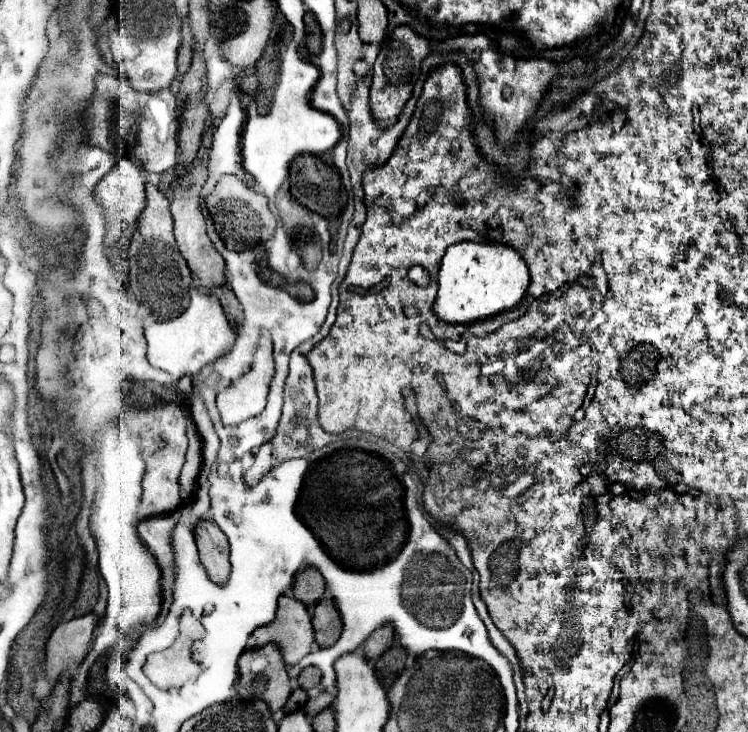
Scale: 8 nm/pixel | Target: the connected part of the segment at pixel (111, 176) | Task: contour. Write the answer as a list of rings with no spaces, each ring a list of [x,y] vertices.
[[[121,158],[113,166],[113,170],[95,186],[95,194],[105,210],[105,216],[107,216],[107,246],[109,248],[113,244],[117,244],[121,232],[129,224],[135,224],[139,214],[143,212],[143,208],[145,208],[145,184],[147,184],[147,178],[145,178],[143,164],[133,160],[133,158]]]

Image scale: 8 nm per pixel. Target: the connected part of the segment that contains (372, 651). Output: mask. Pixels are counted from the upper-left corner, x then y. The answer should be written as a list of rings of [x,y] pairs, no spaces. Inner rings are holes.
[[[381,626],[379,630],[375,630],[367,642],[363,644],[363,652],[367,658],[373,658],[377,660],[387,648],[393,646],[393,640],[395,640],[395,630],[393,626]]]

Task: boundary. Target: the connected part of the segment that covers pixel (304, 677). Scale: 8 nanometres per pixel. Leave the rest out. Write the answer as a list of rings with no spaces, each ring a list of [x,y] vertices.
[[[309,666],[299,674],[299,684],[307,692],[313,692],[319,682],[321,682],[321,670],[315,668],[315,666]]]

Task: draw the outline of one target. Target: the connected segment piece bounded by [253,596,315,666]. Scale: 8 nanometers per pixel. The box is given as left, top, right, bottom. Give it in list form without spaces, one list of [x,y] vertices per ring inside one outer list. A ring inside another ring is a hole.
[[[281,596],[275,620],[255,630],[253,642],[255,646],[277,642],[283,648],[285,662],[289,666],[297,664],[315,646],[315,634],[307,606],[293,596]]]

